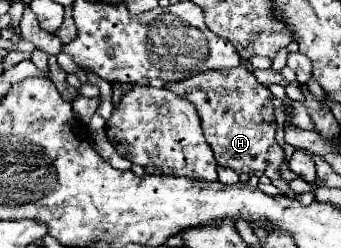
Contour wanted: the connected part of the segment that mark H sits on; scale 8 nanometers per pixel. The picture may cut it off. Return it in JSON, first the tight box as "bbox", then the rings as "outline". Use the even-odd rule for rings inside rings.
{"bbox":[170,66,288,190],"outline":[[[242,66],[230,70],[206,70],[188,80],[172,82],[170,90],[188,98],[196,106],[204,138],[212,146],[214,158],[220,166],[232,168],[238,174],[270,172],[270,180],[282,190],[288,190],[288,182],[278,178],[278,164],[284,160],[284,148],[274,138],[276,122],[268,124],[260,114],[260,108],[270,102],[272,94],[254,78],[252,72]]]}

